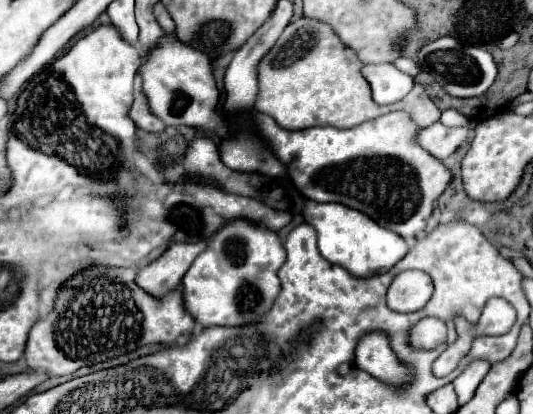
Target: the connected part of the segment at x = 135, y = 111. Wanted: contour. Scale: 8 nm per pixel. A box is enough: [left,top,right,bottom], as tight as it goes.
[128,75,164,133]

